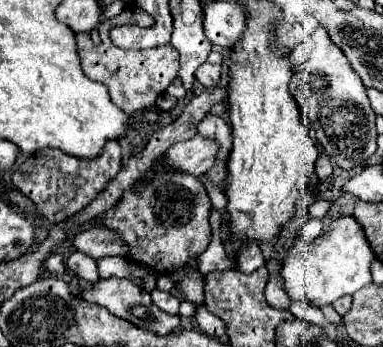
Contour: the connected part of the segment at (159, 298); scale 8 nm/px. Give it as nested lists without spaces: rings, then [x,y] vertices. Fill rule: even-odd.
[[[153,289],[151,291],[151,299],[161,311],[165,311],[169,315],[179,315],[179,299],[173,297],[171,293],[163,293],[159,289]]]

